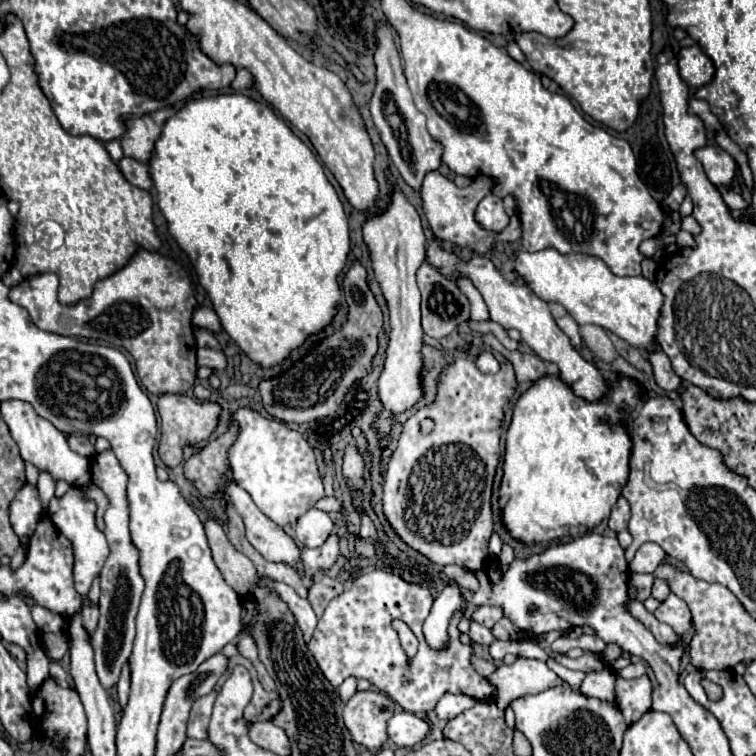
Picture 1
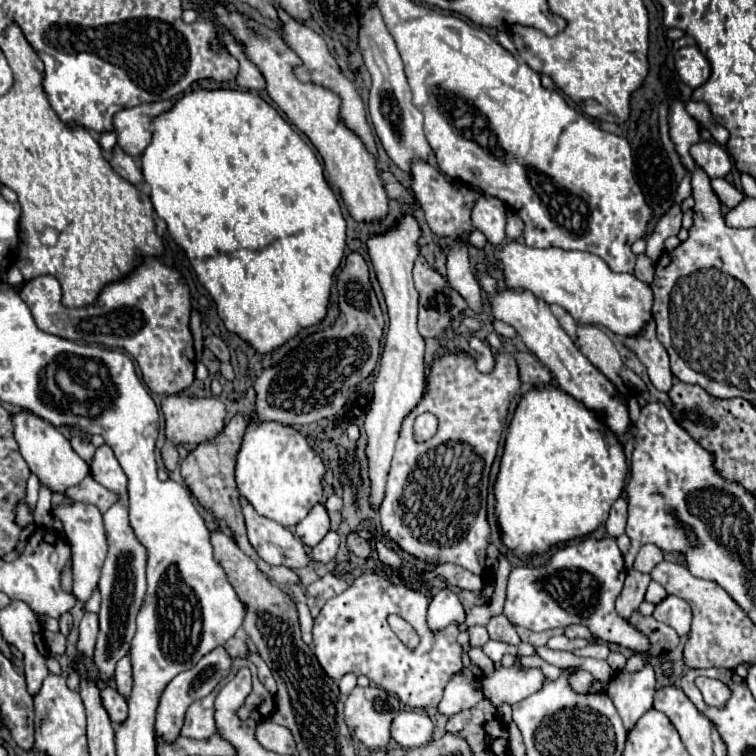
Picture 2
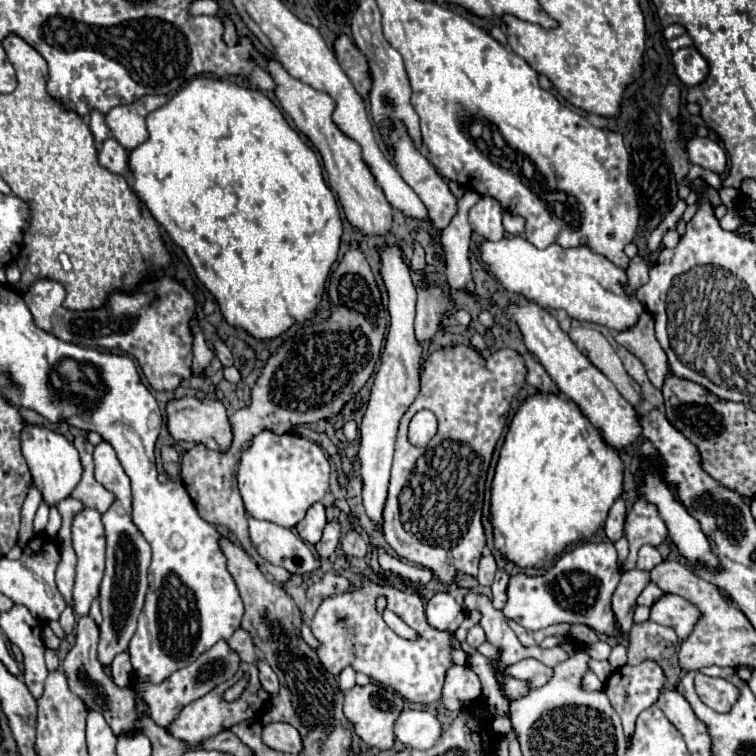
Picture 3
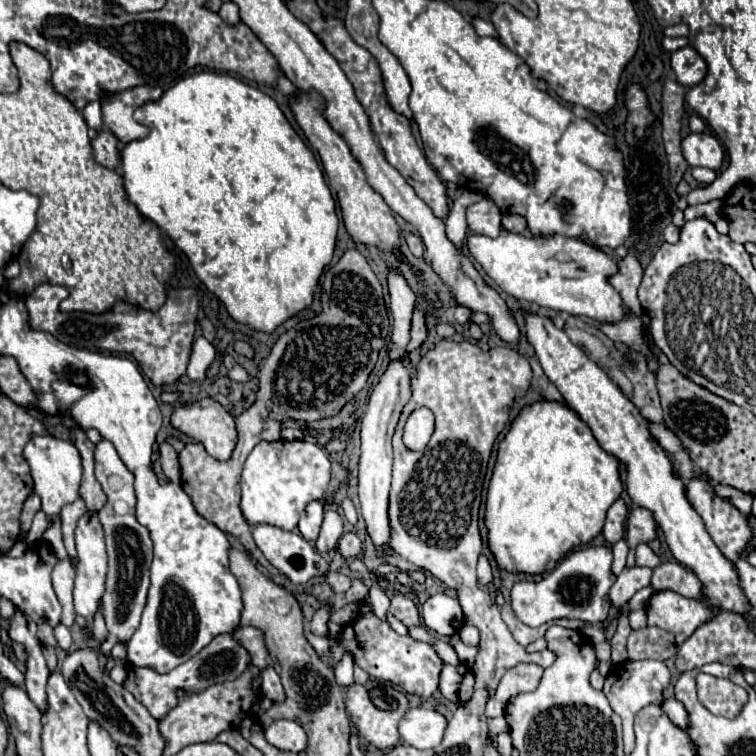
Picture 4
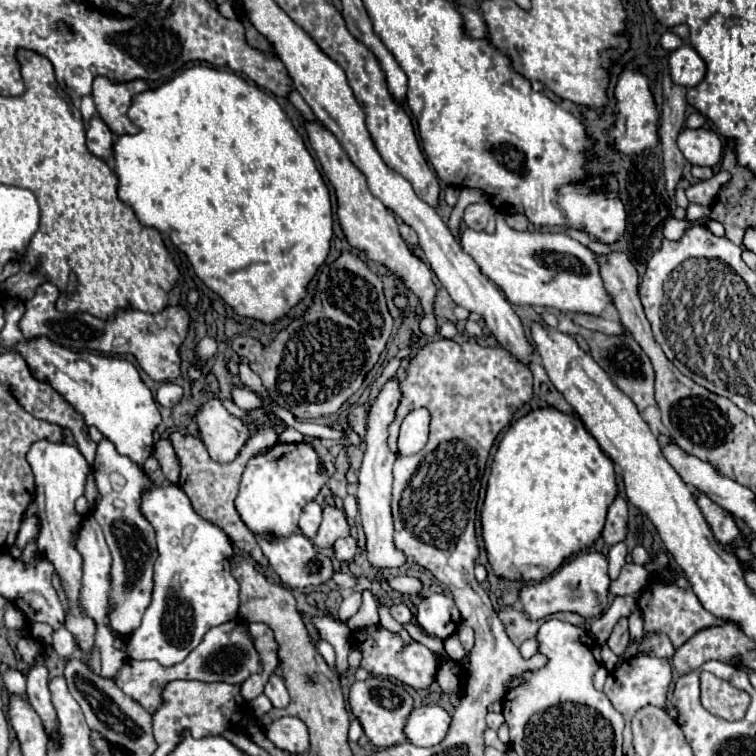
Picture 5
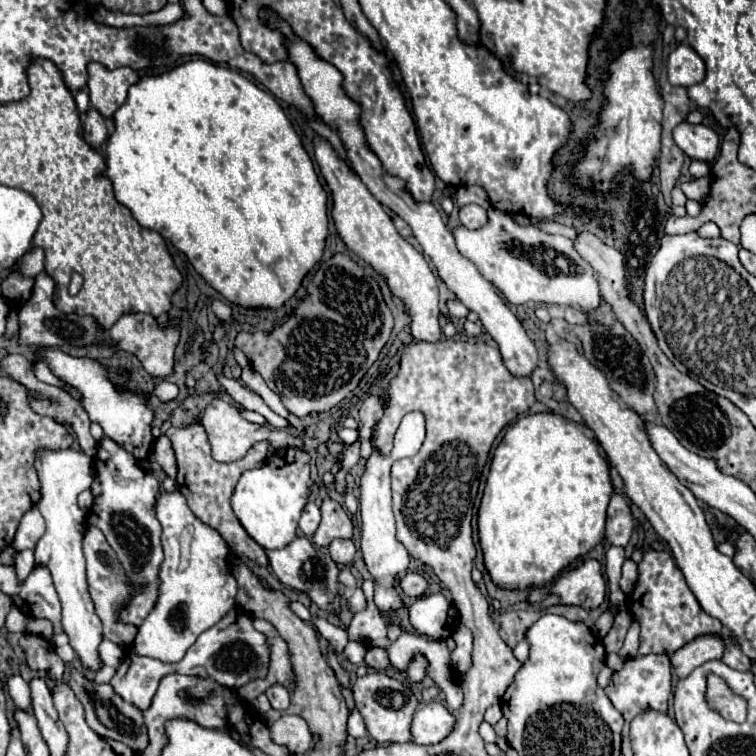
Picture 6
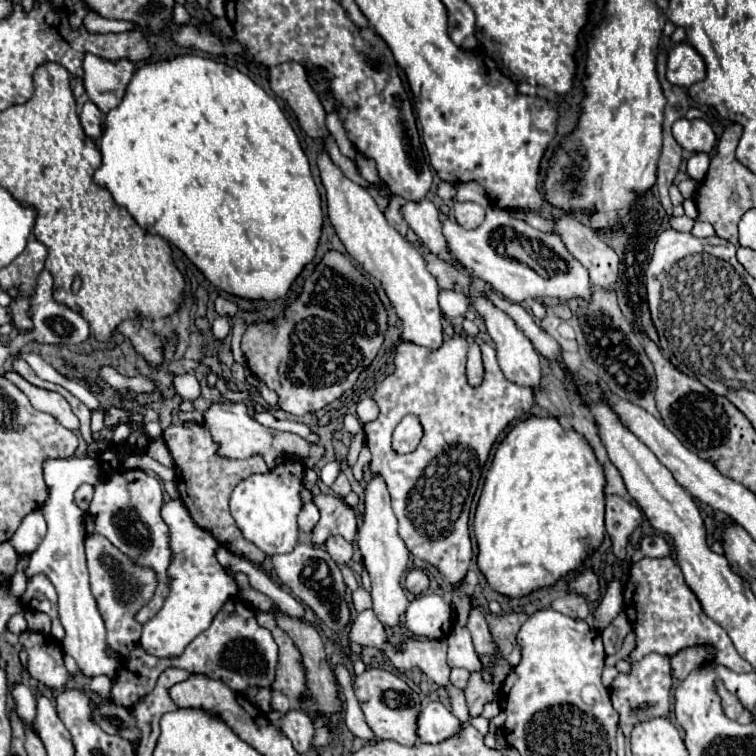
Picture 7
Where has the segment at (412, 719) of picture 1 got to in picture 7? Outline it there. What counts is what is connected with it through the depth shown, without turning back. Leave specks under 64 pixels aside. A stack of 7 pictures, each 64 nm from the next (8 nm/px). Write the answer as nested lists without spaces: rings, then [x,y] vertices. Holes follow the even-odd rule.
[[[430,702],[420,712],[420,740],[428,744],[438,744],[446,738],[456,736],[462,730],[460,720],[440,702]]]

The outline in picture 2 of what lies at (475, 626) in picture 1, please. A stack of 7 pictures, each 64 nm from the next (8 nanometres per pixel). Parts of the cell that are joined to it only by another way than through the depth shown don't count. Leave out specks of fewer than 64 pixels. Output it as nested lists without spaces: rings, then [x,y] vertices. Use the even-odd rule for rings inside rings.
[[[472,626],[468,630],[470,636],[470,646],[484,646],[488,642],[488,632],[484,626]]]

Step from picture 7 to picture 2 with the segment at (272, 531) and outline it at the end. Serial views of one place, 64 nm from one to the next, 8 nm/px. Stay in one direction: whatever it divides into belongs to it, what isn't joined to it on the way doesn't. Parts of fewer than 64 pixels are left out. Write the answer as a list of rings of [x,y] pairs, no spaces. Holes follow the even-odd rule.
[[[262,422],[246,430],[236,458],[236,484],[260,516],[286,528],[296,526],[314,504],[324,500],[324,474],[326,464],[322,456],[292,426]]]

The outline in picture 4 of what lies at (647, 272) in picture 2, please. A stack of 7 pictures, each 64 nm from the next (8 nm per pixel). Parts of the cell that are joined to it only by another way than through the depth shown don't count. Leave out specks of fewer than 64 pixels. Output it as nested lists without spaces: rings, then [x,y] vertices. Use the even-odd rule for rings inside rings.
[[[624,256],[620,262],[616,262],[616,266],[618,266],[618,272],[612,274],[608,278],[608,282],[620,294],[622,304],[628,308],[630,316],[644,316],[640,300],[636,296],[636,290],[640,286],[642,276],[644,276],[640,262],[634,256]]]

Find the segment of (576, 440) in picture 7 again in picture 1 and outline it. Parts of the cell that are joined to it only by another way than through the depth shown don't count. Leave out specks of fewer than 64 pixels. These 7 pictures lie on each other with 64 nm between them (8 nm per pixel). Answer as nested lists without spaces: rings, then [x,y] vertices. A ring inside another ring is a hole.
[[[550,376],[538,380],[518,398],[512,424],[506,432],[504,474],[498,488],[502,522],[514,540],[522,544],[548,544],[564,536],[576,538],[610,516],[610,508],[616,504],[628,480],[632,442],[626,434],[626,420],[636,404],[640,404],[640,388],[630,378],[616,382],[606,400],[592,404],[574,396],[560,378]]]

